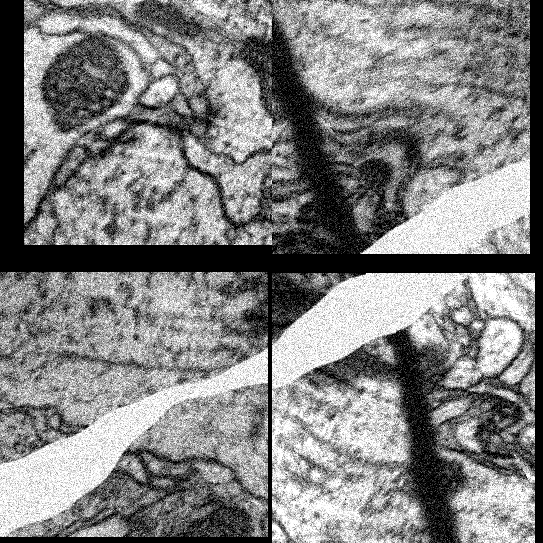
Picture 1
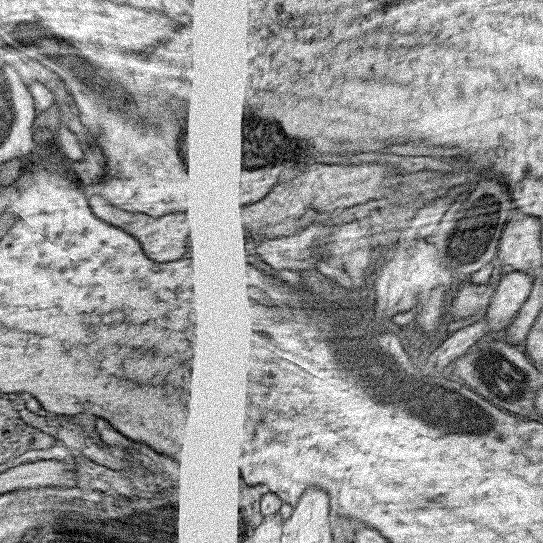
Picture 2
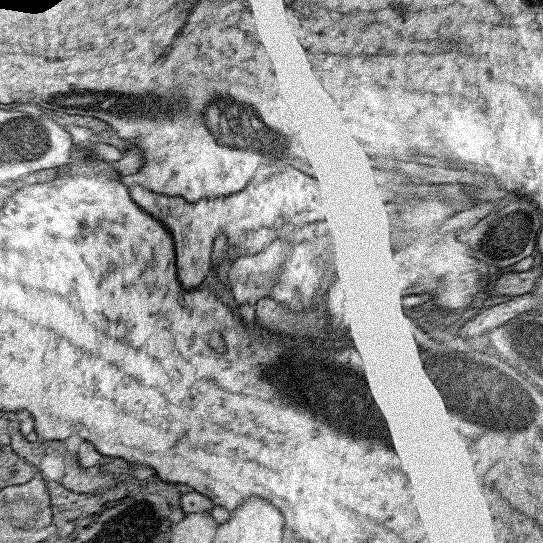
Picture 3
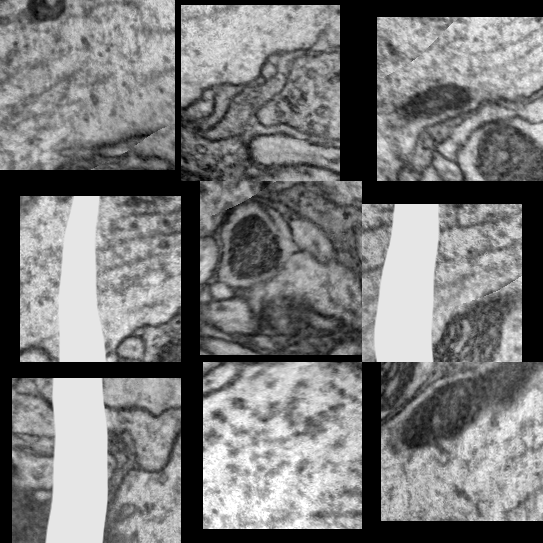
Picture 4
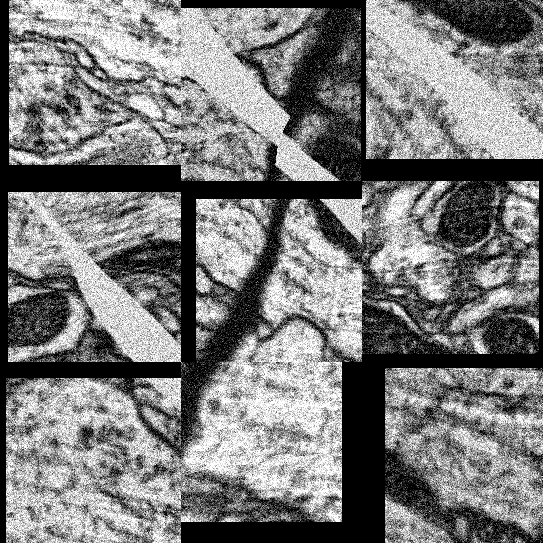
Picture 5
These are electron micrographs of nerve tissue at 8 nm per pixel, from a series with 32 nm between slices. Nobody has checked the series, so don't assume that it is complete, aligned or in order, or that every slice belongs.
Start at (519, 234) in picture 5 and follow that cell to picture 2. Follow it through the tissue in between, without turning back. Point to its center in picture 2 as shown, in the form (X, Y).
(519, 244)

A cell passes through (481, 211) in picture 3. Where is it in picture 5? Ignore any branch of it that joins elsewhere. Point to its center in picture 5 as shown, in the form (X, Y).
(440, 185)

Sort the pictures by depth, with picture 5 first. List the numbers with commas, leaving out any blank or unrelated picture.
5, 3, 2, 4, 1

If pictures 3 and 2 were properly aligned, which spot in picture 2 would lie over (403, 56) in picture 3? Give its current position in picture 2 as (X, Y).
(384, 49)

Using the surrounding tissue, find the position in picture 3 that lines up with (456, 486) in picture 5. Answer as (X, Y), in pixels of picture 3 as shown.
(208, 80)

